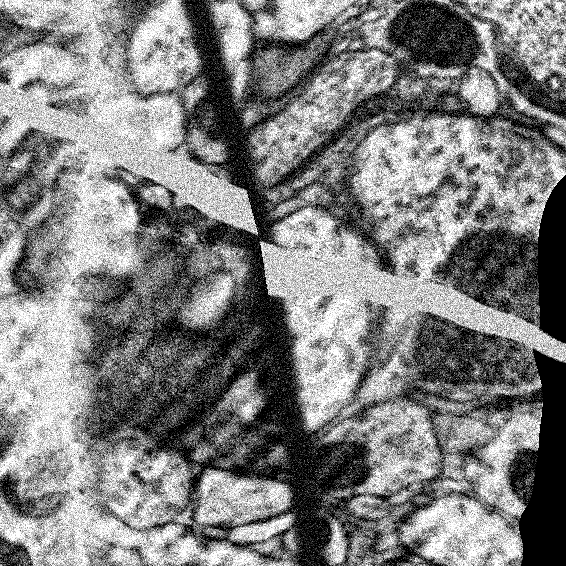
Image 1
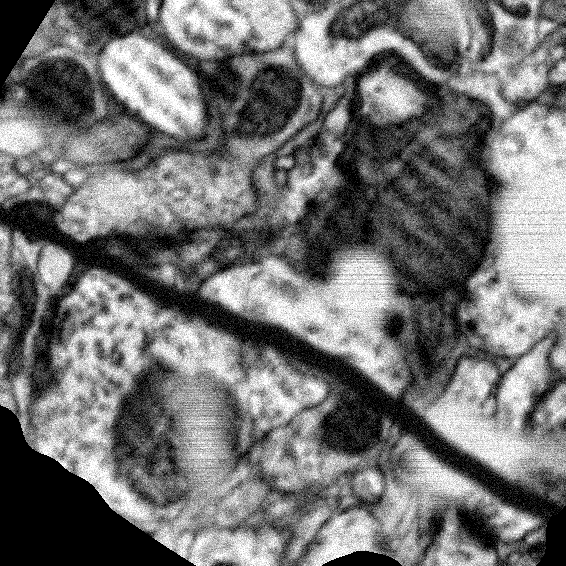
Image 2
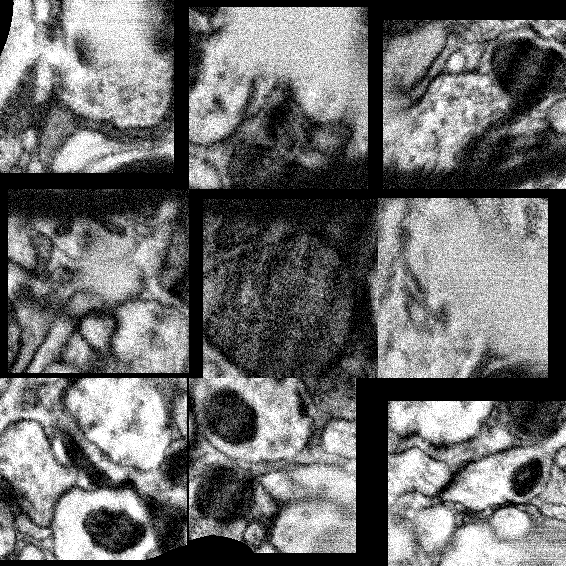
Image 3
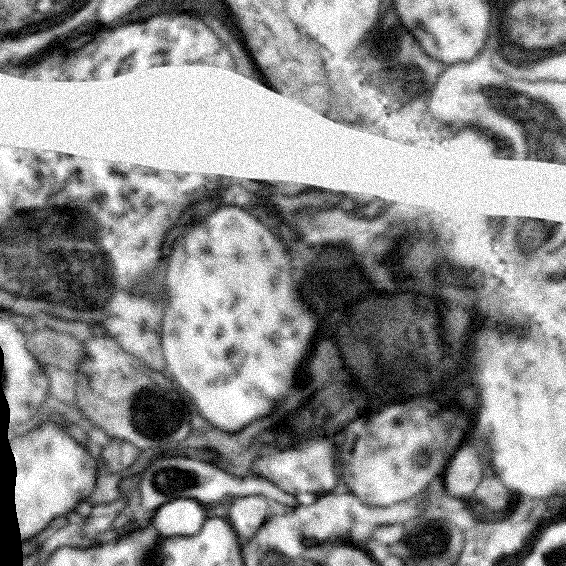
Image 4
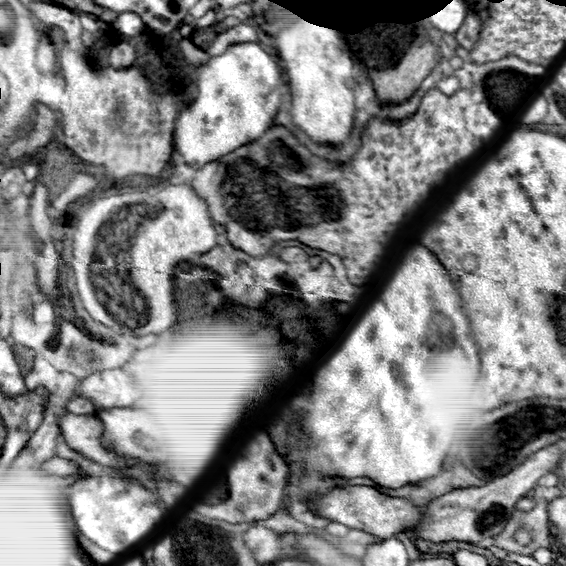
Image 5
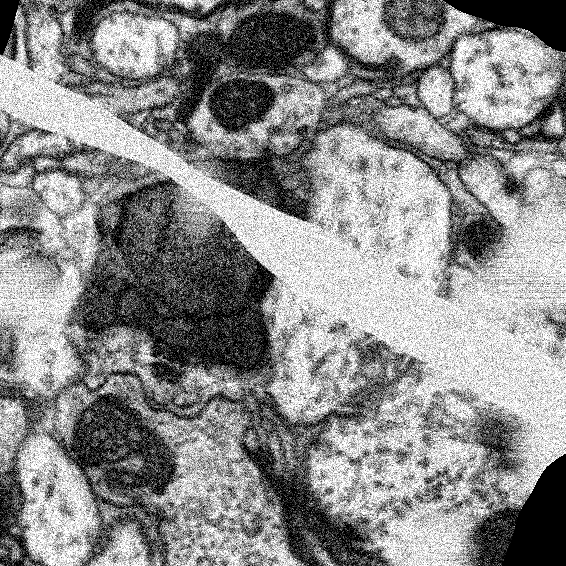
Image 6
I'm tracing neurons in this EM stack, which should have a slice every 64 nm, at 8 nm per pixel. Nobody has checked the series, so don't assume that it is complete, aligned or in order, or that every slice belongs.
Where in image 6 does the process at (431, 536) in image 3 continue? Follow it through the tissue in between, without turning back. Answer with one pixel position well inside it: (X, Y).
(435, 89)

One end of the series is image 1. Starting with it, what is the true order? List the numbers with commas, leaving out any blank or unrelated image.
1, 4, 2, 3, 5, 6

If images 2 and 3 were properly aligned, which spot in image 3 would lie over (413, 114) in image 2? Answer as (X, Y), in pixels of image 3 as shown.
(212, 232)

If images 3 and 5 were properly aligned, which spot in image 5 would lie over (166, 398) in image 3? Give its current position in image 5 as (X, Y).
(164, 496)

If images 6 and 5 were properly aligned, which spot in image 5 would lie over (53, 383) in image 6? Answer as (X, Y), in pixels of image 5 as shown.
(180, 212)

